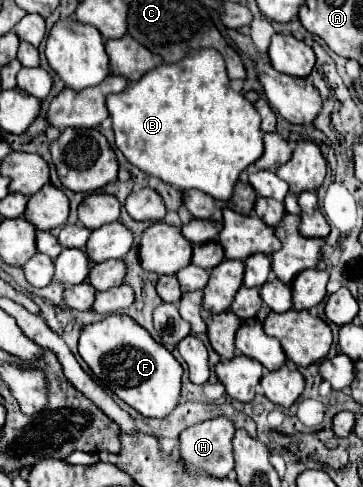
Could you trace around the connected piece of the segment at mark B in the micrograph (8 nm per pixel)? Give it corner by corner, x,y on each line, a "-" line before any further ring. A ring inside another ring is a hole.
214,48
190,52
176,64
162,64
146,72
124,92
110,94
106,104
114,120
112,128
116,134
116,146
122,150
128,162
148,176
156,176
182,192
202,190
216,200
230,200
240,174
264,152
260,114
252,102
248,102
240,92
232,90
230,78
226,76
224,58

